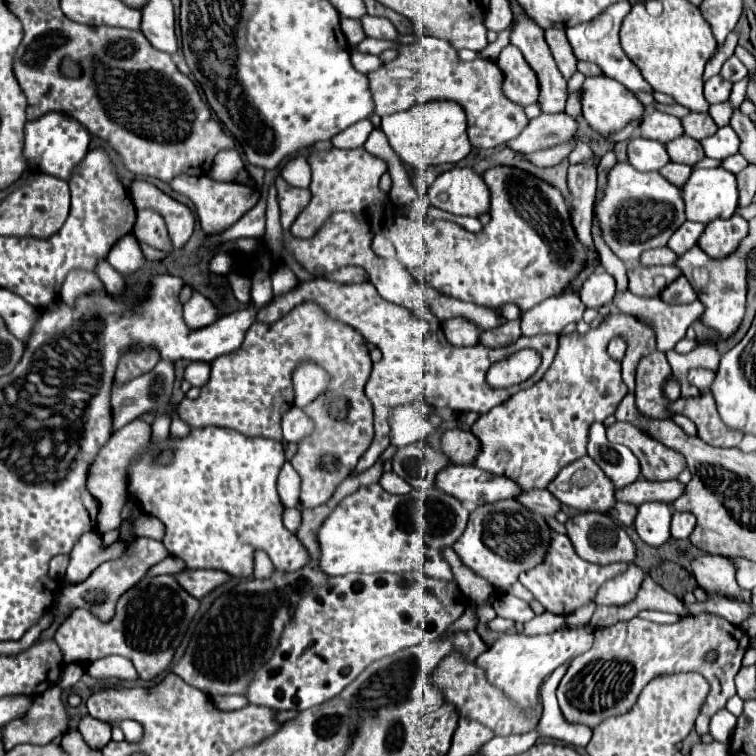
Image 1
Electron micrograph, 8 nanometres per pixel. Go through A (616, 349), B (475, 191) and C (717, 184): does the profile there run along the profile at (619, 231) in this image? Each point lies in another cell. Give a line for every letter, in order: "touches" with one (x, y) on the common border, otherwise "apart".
A: apart
B: apart
C: touches (683, 204)

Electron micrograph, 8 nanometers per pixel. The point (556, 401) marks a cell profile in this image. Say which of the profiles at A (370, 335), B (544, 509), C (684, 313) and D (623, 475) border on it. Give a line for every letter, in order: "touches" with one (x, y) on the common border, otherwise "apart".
A: touches (526, 387)
B: touches (533, 488)
C: touches (646, 324)
D: touches (588, 434)

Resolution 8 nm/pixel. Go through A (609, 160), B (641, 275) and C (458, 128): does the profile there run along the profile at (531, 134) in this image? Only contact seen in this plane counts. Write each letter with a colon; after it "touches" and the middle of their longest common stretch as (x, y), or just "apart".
A: apart
B: apart
C: apart

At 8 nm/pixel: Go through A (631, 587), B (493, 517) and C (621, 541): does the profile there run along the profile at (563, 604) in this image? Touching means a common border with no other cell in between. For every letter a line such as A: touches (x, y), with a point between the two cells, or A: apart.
A: touches (609, 579)
B: touches (541, 560)
C: touches (590, 561)

